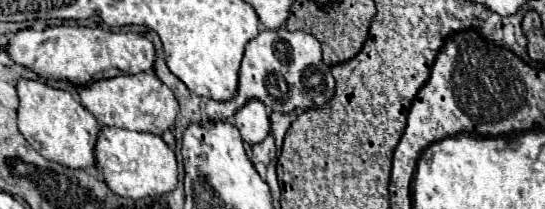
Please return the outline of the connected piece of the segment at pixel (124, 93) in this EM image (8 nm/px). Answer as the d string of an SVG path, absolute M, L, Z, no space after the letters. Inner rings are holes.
M146 72L104 78L78 88L78 94L82 106L88 112L92 112L92 116L102 126L118 126L138 132L152 132L160 136L164 130L170 130L174 126L174 118L178 112L178 102L172 90L156 76L150 76Z

